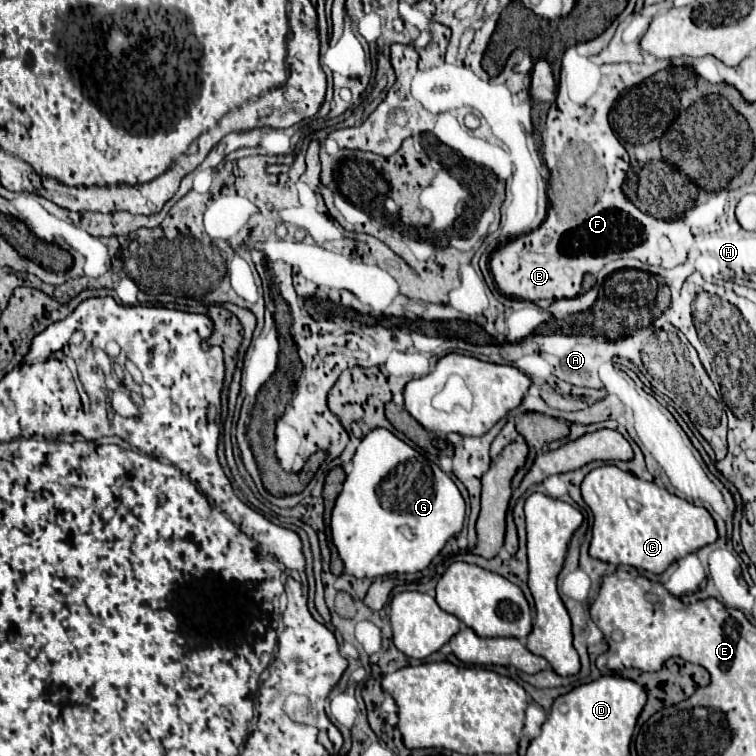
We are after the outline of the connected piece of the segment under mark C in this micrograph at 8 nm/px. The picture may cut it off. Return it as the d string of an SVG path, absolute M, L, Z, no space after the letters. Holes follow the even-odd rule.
M601 465L589 471L581 483L581 495L595 517L589 555L605 563L663 573L673 561L715 543L719 537L715 521L705 507L689 505L665 487L621 471L617 465ZM627 499L635 501L637 509L625 505Z

